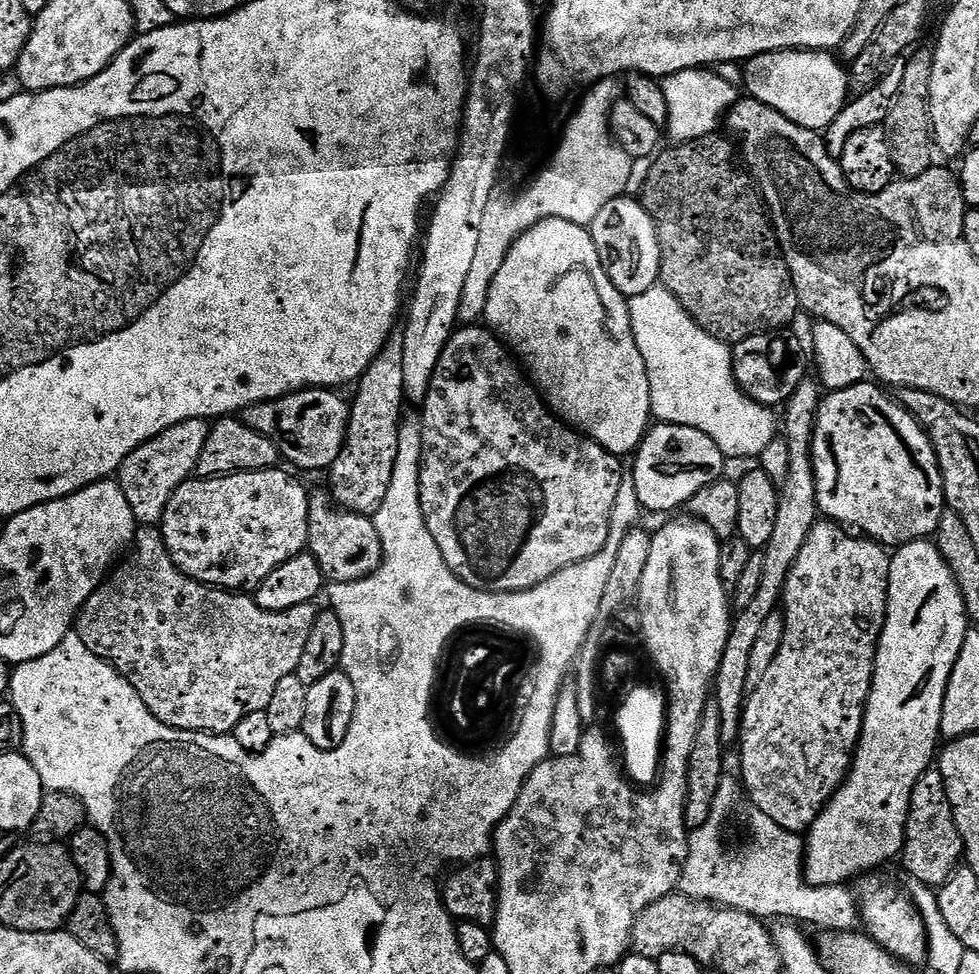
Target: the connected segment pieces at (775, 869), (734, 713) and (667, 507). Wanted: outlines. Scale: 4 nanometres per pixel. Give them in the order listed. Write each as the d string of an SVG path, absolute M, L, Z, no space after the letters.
M728 754L724 757L724 777L718 786L710 818L706 818L702 827L689 835L688 856L680 871L679 895L725 908L736 908L761 918L780 916L776 918L801 925L817 924L817 929L829 932L853 931L858 924L857 897L853 893L851 896L847 887L838 884L831 884L829 888L816 888L809 884L802 871L801 837L782 830L782 826L766 818L766 814L757 811L751 813L748 828L752 831L752 841L737 856L728 857L724 849L724 832L720 827L735 810L740 796L742 800L740 758L739 755Z
M811 379L801 380L792 397L782 408L782 439L790 452L790 470L778 488L780 501L778 514L774 517L774 530L770 533L770 542L766 542L766 546L759 553L762 558L762 582L759 583L750 606L735 613L726 638L726 650L722 650L722 662L716 671L714 702L720 711L722 742L726 746L735 745L740 739L740 719L744 717L743 706L746 691L750 686L748 674L754 641L758 639L766 618L770 618L770 614L777 611L784 593L784 582L798 554L802 552L802 546L806 546L810 530L818 523L818 517L821 515L812 469L812 431L816 425L816 412L820 408L822 388L815 379Z
M657 423L649 427L643 442L634 453L636 465L630 468L630 475L634 478L634 490L638 494L641 509L652 512L672 512L675 508L683 509L698 490L710 486L715 480L725 475L724 463L726 457L718 450L718 446L706 434L694 430L690 426L681 424Z

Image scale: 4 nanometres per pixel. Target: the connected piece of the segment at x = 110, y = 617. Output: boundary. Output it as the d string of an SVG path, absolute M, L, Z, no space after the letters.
M140 526L137 527L134 547L131 549L130 555L109 575L96 593L84 603L84 609L80 611L80 615L74 621L74 632L75 635L82 638L82 642L86 642L86 646L95 656L109 661L112 667L126 678L126 682L130 682L130 686L134 686L134 690L138 690L138 698L142 698L142 702L146 702L150 714L154 714L154 718L158 718L158 722L183 732L228 734L236 729L238 722L242 722L242 718L246 718L246 714L265 711L270 697L274 695L274 686L278 686L278 682L282 682L282 678L295 673L298 661L302 658L302 650L310 638L310 630L314 630L318 611L317 605L311 603L294 606L294 610L286 610L285 612L263 612L251 595L240 595L244 594L213 588L206 584L200 584L197 580L191 580L181 568L176 567L171 554L168 553L168 547L164 544L163 535L155 527Z

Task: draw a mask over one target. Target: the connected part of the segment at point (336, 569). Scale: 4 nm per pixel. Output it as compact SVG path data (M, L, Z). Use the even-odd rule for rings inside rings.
M313 491L308 501L307 551L318 562L325 581L332 584L358 582L377 572L384 562L384 550L375 519L341 510L330 503L325 493L324 496Z

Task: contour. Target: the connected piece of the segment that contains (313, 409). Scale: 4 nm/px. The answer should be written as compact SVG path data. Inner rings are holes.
M305 388L303 392L292 392L288 396L283 396L277 400L267 400L261 404L255 404L249 408L245 408L242 413L242 419L244 423L250 426L250 430L258 430L258 434L262 434L266 438L270 438L276 443L276 448L281 454L281 457L285 461L289 460L296 468L305 468L308 472L320 472L323 470L331 469L332 463L338 458L338 454L342 454L342 446L344 445L344 439L348 433L348 423L350 422L350 404L347 399L343 400L340 397L341 393L339 391L330 388Z

